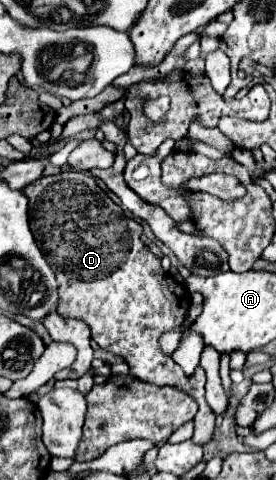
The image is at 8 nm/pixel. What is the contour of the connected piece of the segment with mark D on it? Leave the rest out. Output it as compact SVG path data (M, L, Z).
M61 172L61 174L55 174L55 176L41 176L39 180L27 184L27 186L23 188L23 194L29 198L29 224L31 224L31 232L33 232L35 240L37 240L37 244L39 244L43 256L47 256L47 262L51 264L51 268L53 268L53 272L55 272L55 276L57 276L57 282L60 285L59 304L57 307L60 316L63 318L77 318L77 320L83 320L83 322L89 326L89 330L91 330L91 338L93 338L103 350L109 350L109 352L113 352L113 354L117 354L117 356L123 356L123 358L127 360L127 364L129 364L129 374L131 374L133 378L139 378L139 380L143 380L143 382L151 382L151 384L157 384L157 386L173 386L173 388L177 388L177 390L181 390L181 392L193 396L193 398L197 400L197 404L199 404L199 412L197 412L197 416L195 416L195 420L193 420L193 422L195 422L195 434L193 434L191 440L197 442L197 444L205 444L205 442L213 436L213 430L215 430L215 414L213 414L213 410L209 408L209 404L205 402L205 372L203 372L203 368L197 368L197 372L195 372L191 378L187 378L187 376L183 374L181 366L177 366L171 358L167 358L167 356L161 354L159 344L157 344L157 340L159 340L159 336L161 336L163 332L167 332L167 330L171 330L171 328L175 328L177 324L183 322L185 312L187 312L187 308L189 308L189 292L187 292L187 288L185 288L183 284L179 284L177 280L173 282L173 280L169 278L169 274L167 274L167 272L163 270L163 266L161 266L161 260L145 246L145 242L141 242L141 234L143 234L141 224L135 222L135 220L131 220L131 218L127 218L125 212L123 212L123 208L121 208L119 202L115 200L115 196L113 196L111 192L103 190L103 188L99 186L99 182L97 182L91 174L87 174L87 172Z

